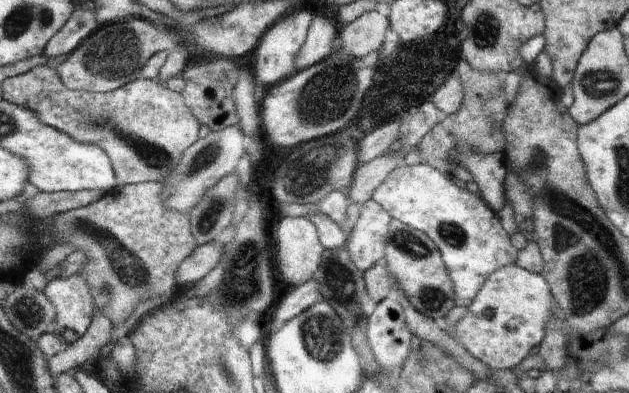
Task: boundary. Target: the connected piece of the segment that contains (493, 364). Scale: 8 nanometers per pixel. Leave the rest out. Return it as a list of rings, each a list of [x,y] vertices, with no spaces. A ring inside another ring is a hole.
[[[516,263],[495,270],[486,280],[468,311],[454,327],[451,335],[468,351],[492,370],[514,370],[529,351],[539,345],[545,337],[549,319],[555,317],[555,298],[547,282],[540,274],[521,269]]]

